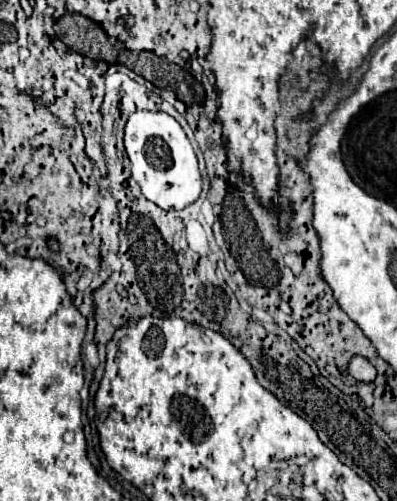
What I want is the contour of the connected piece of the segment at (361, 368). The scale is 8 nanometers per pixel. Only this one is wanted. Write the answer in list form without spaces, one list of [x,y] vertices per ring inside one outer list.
[[[353,356],[349,360],[349,374],[359,382],[373,382],[377,376],[377,370],[373,368],[373,364],[367,358]]]

